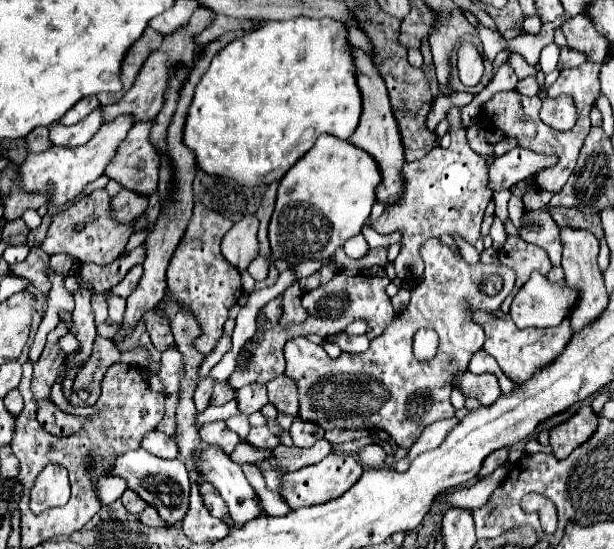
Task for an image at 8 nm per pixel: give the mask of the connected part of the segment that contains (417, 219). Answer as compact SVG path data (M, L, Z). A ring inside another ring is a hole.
M452 107L448 111L450 119L450 135L452 145L448 149L432 149L424 159L404 163L402 165L402 179L404 179L404 193L394 205L388 205L384 213L372 223L374 230L380 235L402 231L402 251L396 257L396 277L420 277L424 271L424 263L420 257L420 247L430 237L438 237L442 233L458 231L468 243L474 243L480 237L480 223L484 217L484 209L492 199L492 191L488 187L488 169L484 159L474 153L466 141L466 129L460 125L460 109ZM432 175L432 183L430 183ZM432 189L432 199L430 199Z

